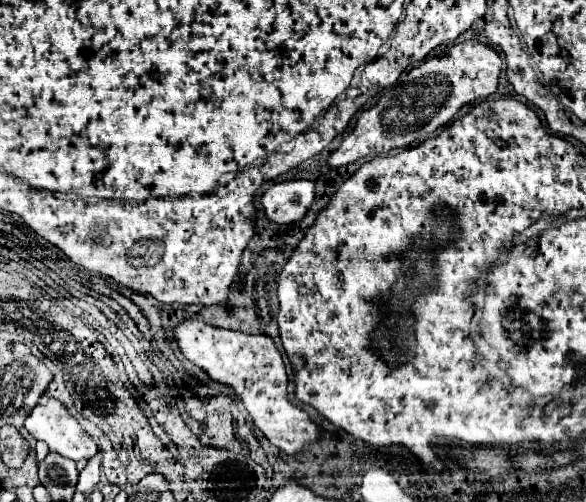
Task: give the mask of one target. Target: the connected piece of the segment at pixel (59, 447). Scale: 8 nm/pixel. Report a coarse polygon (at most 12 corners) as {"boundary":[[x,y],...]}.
{"boundary":[[56,398],[30,412],[24,426],[70,460],[98,450],[90,434]]}

